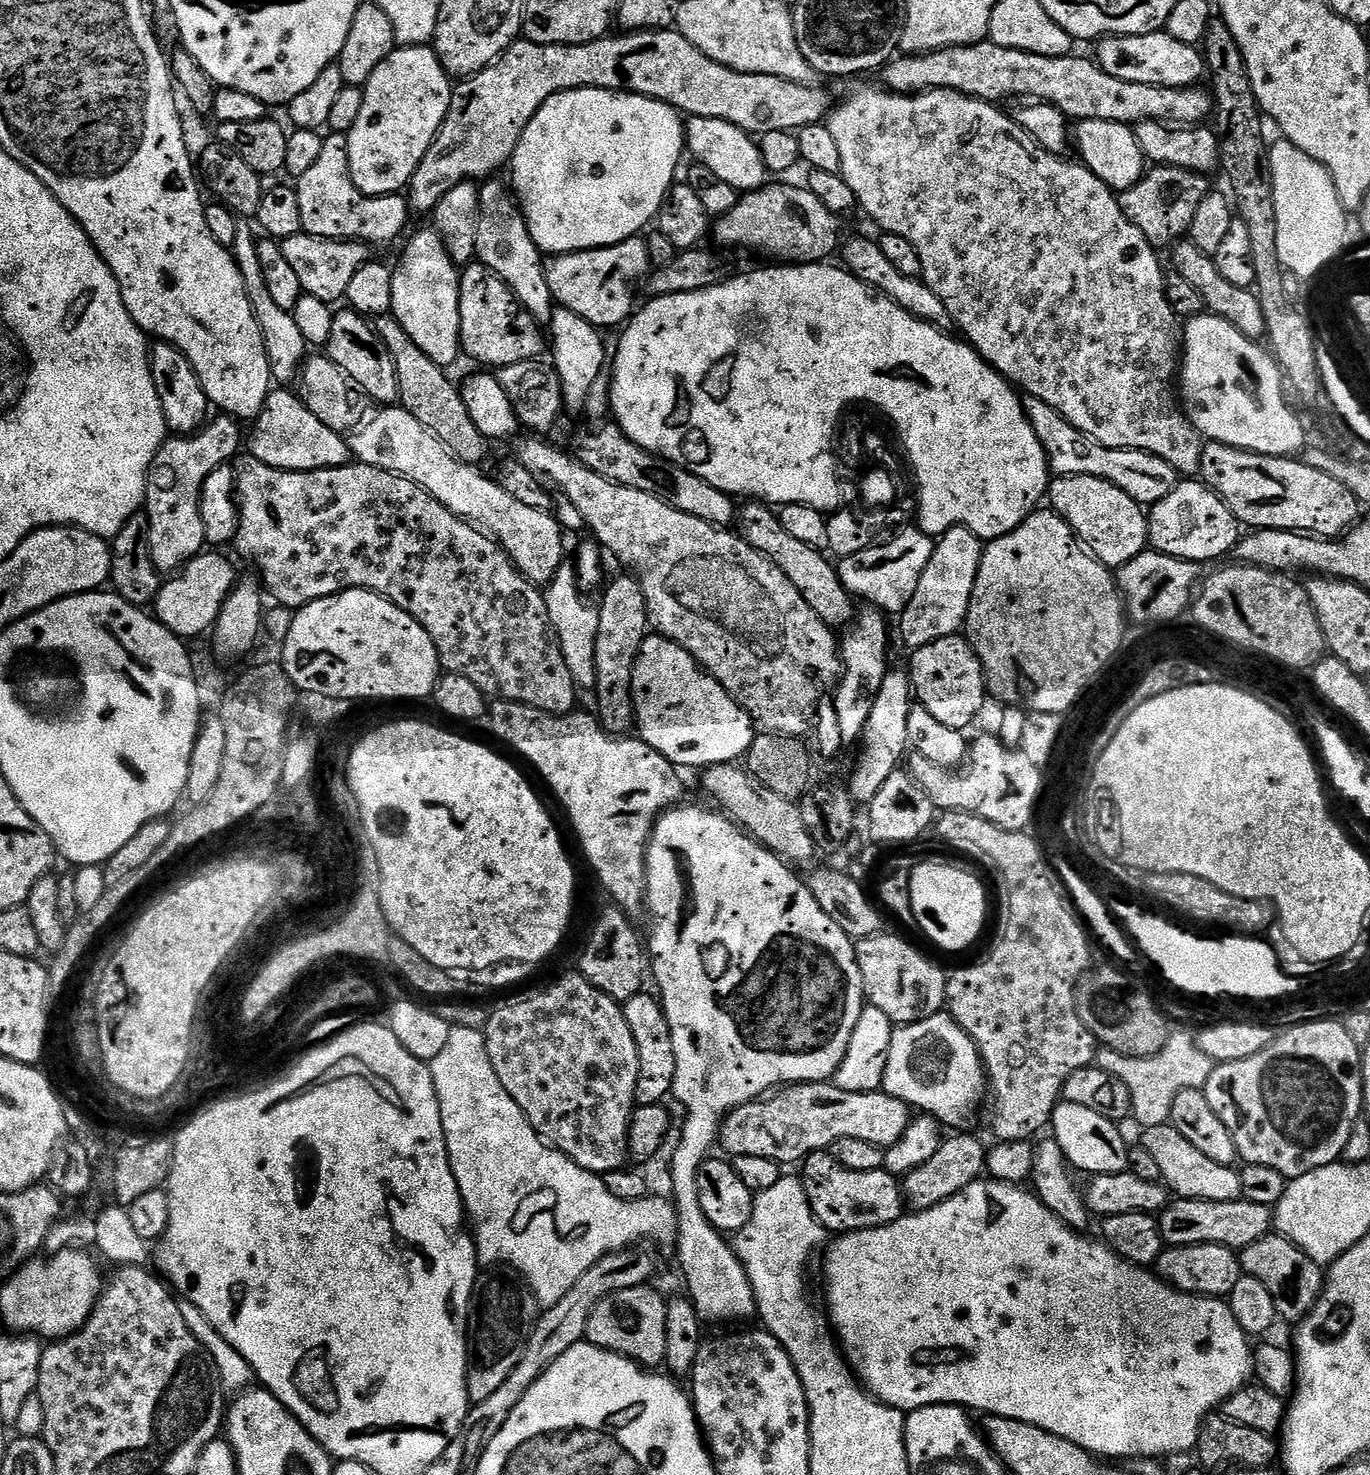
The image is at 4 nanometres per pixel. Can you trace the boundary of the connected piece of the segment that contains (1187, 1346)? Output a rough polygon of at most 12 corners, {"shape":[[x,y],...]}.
{"shape":[[1018,1184],[837,1235],[831,1327],[905,1414],[1191,1453],[1253,1375]]}

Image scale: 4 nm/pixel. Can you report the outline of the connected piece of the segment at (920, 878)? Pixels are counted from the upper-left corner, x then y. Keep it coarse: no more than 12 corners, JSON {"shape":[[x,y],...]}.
{"shape":[[952,864],[912,868],[915,927],[948,952],[988,916],[976,876]]}

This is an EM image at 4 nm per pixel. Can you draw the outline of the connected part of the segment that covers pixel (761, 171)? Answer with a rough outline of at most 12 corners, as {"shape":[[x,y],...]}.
{"shape":[[691,117],[686,148],[737,192],[764,187],[759,143],[728,120]]}

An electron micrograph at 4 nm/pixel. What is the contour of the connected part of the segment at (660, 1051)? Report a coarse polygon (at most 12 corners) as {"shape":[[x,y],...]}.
{"shape":[[650,992],[622,1004],[638,1046],[637,1105],[672,1096],[674,1038]]}

